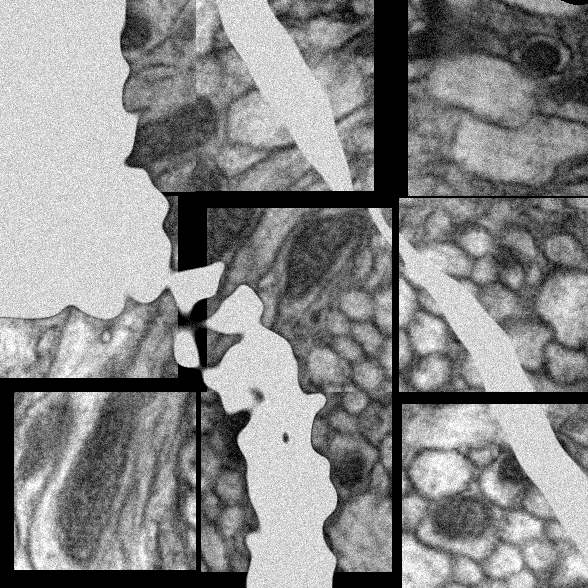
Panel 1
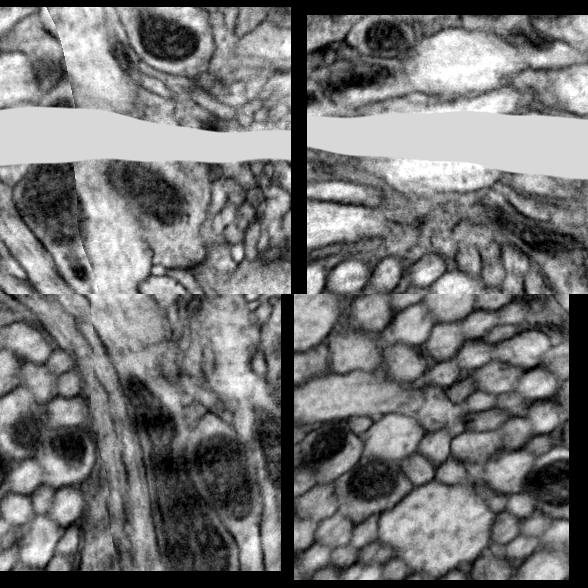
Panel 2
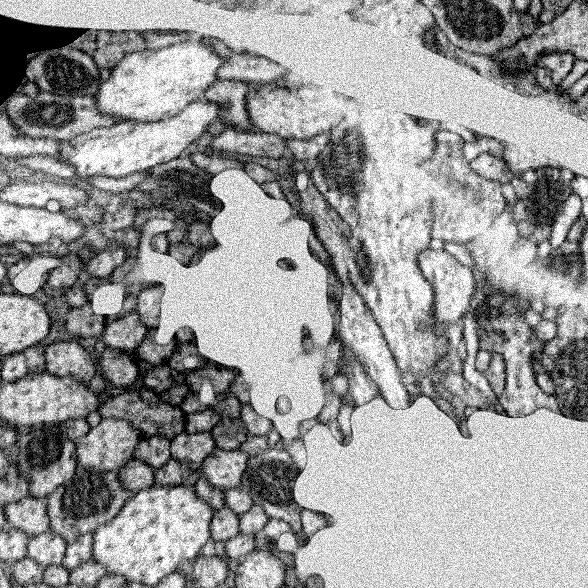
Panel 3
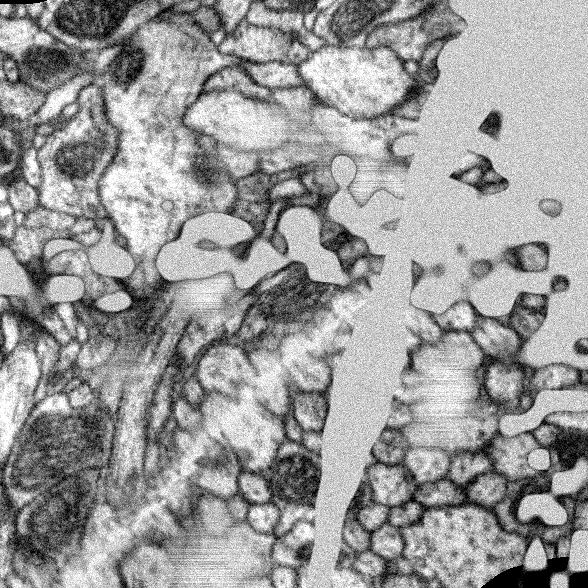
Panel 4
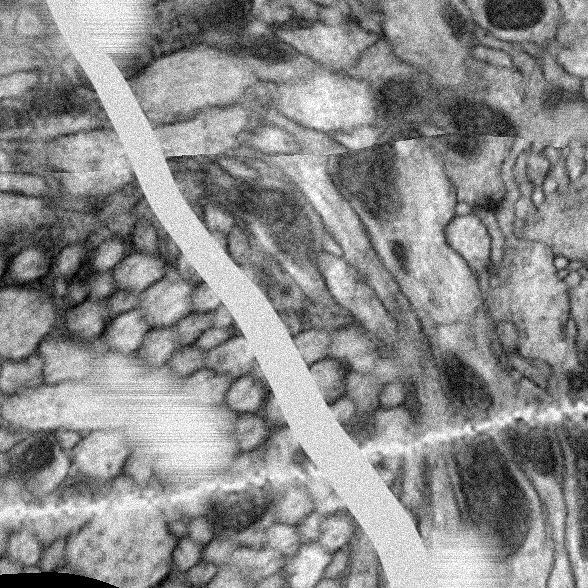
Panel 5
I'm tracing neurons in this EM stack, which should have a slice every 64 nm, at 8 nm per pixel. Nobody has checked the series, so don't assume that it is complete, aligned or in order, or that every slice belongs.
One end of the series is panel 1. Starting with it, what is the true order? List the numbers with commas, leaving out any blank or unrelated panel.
1, 5, 2, 3, 4

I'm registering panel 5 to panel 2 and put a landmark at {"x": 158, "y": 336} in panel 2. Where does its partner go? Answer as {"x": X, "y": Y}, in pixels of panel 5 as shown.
{"x": 470, "y": 306}

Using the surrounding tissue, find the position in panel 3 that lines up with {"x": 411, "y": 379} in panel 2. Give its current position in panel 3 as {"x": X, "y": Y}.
{"x": 130, "y": 381}

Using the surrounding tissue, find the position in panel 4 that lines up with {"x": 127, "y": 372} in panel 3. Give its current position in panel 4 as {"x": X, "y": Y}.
{"x": 492, "y": 379}

